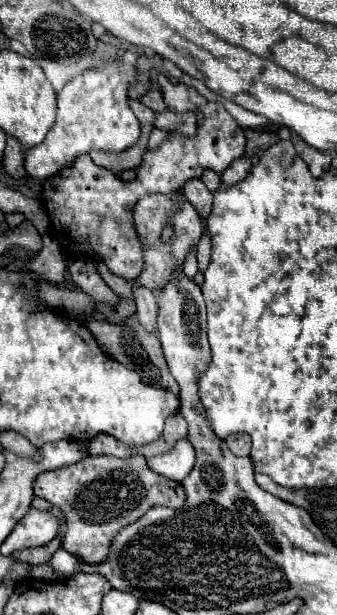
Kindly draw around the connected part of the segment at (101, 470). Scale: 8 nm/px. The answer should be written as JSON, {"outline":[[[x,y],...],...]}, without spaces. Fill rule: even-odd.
{"outline":[[[87,456],[73,466],[39,474],[33,490],[65,514],[67,532],[63,548],[77,554],[77,558],[87,564],[103,564],[109,556],[113,536],[139,520],[149,508],[181,508],[185,504],[183,486],[155,474],[143,456],[129,456],[125,460],[113,456]]]}

